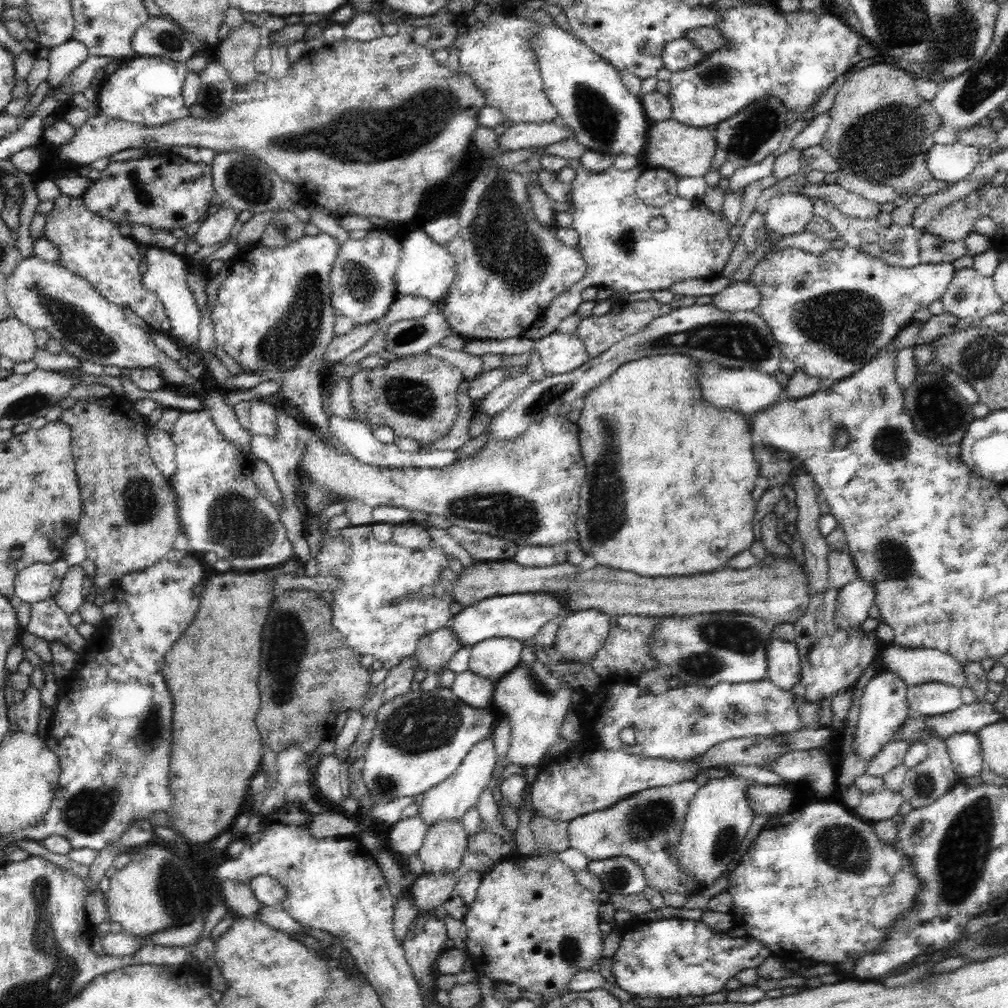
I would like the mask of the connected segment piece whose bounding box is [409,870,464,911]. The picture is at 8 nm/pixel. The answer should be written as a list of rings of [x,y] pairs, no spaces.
[[[463,870],[448,872],[442,876],[420,875],[409,888],[412,899],[418,907],[432,910],[444,904],[454,891],[455,885],[464,874]]]

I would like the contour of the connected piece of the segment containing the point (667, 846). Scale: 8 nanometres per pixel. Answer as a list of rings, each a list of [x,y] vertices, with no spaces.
[[[694,779],[647,788],[619,800],[610,808],[577,817],[568,824],[569,848],[584,853],[588,860],[628,857],[642,868],[646,887],[661,894],[669,892],[692,896],[698,892],[695,880],[683,872],[675,849],[681,840],[690,802],[699,788]]]

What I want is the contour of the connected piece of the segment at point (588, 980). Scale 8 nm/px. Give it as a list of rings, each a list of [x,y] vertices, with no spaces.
[[[582,968],[572,976],[566,992],[578,991],[588,992],[588,990],[596,990],[599,988],[608,989],[610,993],[616,995],[616,998],[623,1002],[643,1002],[637,997],[630,995],[626,990],[620,989],[618,985],[608,982],[598,971],[597,968]]]

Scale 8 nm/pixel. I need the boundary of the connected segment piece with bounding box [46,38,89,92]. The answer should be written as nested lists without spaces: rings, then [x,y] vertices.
[[[74,38],[60,44],[60,46],[51,47],[47,57],[50,62],[47,77],[50,81],[50,84],[48,84],[50,89],[46,92],[57,88],[72,70],[76,70],[88,58],[88,55],[88,47]]]

